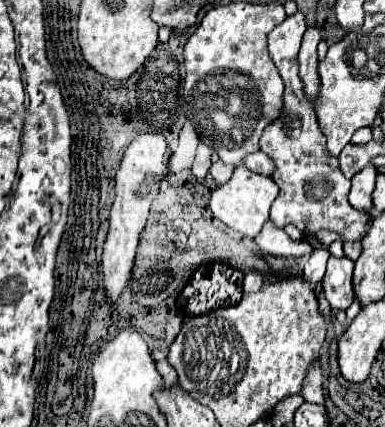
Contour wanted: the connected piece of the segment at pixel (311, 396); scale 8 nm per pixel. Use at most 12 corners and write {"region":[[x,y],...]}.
{"region":[[319,361],[305,373],[301,397],[325,405]]}

